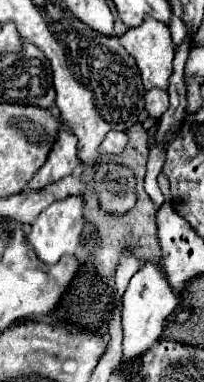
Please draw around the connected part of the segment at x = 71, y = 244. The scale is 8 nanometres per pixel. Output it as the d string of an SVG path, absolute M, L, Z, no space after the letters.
M69 197L69 199L63 199L63 201L51 203L47 209L43 209L37 215L37 219L33 221L33 231L27 235L27 241L31 243L31 247L35 249L37 257L43 263L53 265L63 255L79 251L79 235L81 235L83 227L85 227L85 221L83 221L83 201L79 197Z

